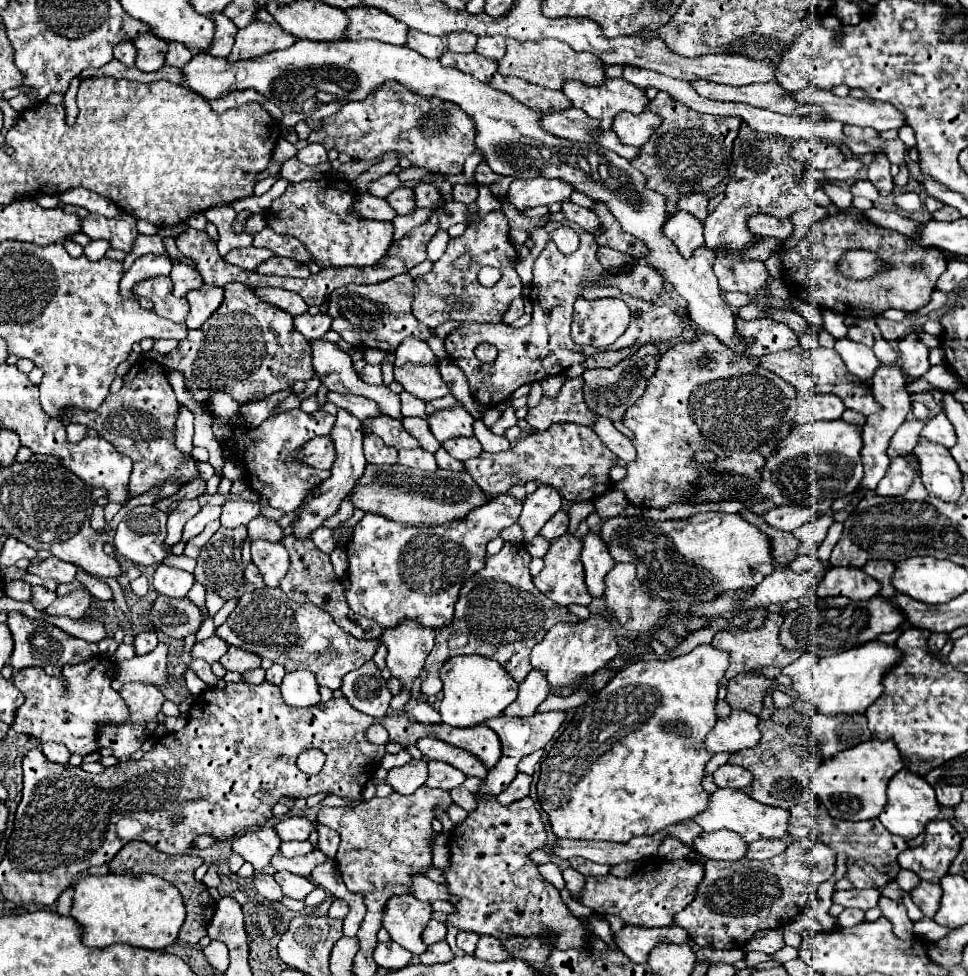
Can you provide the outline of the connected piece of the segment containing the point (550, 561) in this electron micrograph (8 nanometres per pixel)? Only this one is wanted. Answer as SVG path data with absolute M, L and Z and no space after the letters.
M565 534L565 538L559 538L557 542L551 544L545 560L543 570L533 578L535 586L555 604L559 606L569 606L569 604L581 604L581 606L589 606L591 604L591 596L585 590L585 574L583 574L583 564L581 564L581 548L583 548L583 540Z

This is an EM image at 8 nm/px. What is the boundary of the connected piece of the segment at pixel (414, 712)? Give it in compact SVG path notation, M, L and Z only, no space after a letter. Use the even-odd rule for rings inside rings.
M411 698L407 704L405 704L405 714L415 718L417 722L423 722L423 724L435 724L435 722L441 722L441 714L427 702L421 702L421 700L415 700Z

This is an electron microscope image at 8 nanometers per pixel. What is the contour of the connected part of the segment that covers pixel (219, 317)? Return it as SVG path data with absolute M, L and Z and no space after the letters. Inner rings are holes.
M241 284L225 286L225 300L213 316L197 330L189 330L175 350L165 354L167 372L179 370L185 376L187 390L223 390L239 406L257 398L267 398L287 390L297 380L315 376L311 346L293 330L291 314L257 302L251 288Z

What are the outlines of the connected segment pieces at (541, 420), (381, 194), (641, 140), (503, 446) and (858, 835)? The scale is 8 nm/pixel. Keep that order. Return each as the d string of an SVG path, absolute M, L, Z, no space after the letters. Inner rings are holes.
M567 378L555 398L543 396L539 406L527 412L525 416L527 424L533 430L547 430L551 424L557 422L573 422L573 424L593 428L599 416L587 408L583 400L583 388L585 388L585 380Z
M387 174L387 176L381 176L381 178L373 180L373 182L369 184L369 192L371 192L373 196L377 196L377 198L387 198L397 186L401 186L399 178L397 178L395 174Z
M649 110L645 114L617 114L613 122L613 132L617 132L619 140L629 146L643 146L653 132L661 126L661 118Z
M482 419L474 422L473 430L475 437L482 445L483 451L498 453L506 451L511 447L506 437L493 434L489 428L485 426Z
M827 816L827 830L819 834L821 840L837 852L847 852L847 878L853 882L855 888L883 888L885 884L893 882L897 872L901 870L897 864L897 854L907 848L901 836L889 834L885 826L873 818L867 822L841 822Z

